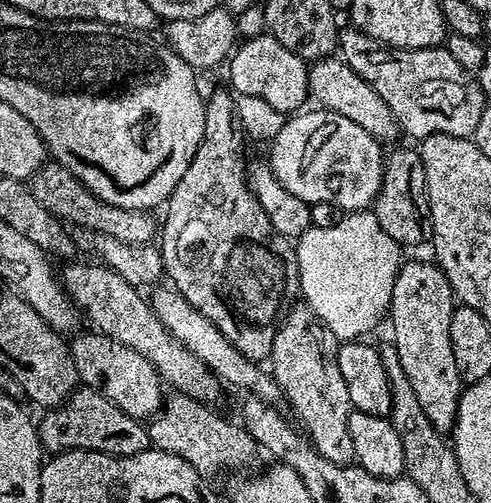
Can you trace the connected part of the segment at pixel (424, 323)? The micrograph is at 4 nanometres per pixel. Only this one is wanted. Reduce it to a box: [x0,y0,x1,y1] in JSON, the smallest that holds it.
[392,262,462,433]

